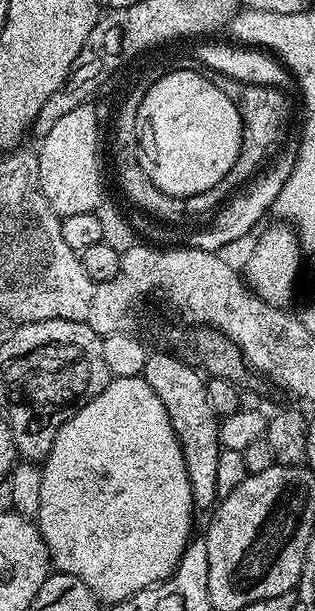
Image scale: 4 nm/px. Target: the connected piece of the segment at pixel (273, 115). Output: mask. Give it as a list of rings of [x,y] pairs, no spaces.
[[[213,73],[211,80],[218,88],[222,88],[222,92],[226,92],[226,96],[230,96],[234,108],[238,108],[238,116],[242,124],[238,160],[234,164],[234,168],[230,168],[230,172],[226,172],[226,176],[222,176],[222,180],[218,180],[218,184],[214,184],[214,188],[210,191],[210,198],[213,198],[216,204],[224,204],[265,165],[264,157],[268,153],[271,155],[280,150],[285,135],[290,130],[288,102],[284,99],[285,91],[283,89],[242,83],[218,73]]]

